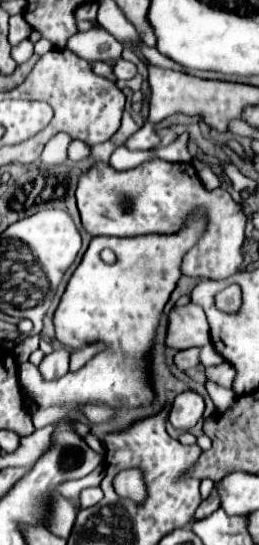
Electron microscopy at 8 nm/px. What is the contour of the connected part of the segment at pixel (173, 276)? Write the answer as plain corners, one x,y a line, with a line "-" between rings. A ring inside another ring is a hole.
197,212
189,224
177,232
177,234
169,234
169,236
137,236
137,238
93,238
87,252
83,254
81,264
77,266
77,270
73,272
71,280
67,282
67,288
61,296
61,302
53,314
53,324
55,324
55,338
65,344
65,346
73,346
73,348
83,348
87,344
93,342
105,342
107,350
93,356
83,368
79,368
77,372
69,372
63,378
55,380
55,382
45,382
41,378
41,374
37,366
29,361
19,366
19,382
31,392
31,400
37,406
63,406
67,410
73,410
79,404
85,402
103,402
109,406
147,406
153,402
153,390
151,390
151,380
147,374
147,350
153,342
155,336
155,328
159,324
159,316
163,306
169,300
169,294
173,292
177,280
181,278
179,266
181,260
185,256
185,252
199,240
201,232
205,228
205,214
-
103,248
111,248
117,256
115,264
105,264
99,258
99,252

